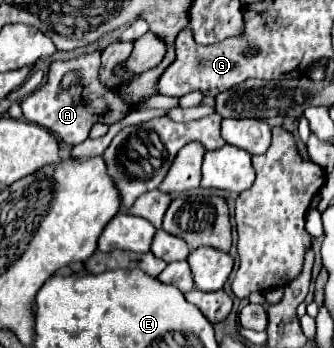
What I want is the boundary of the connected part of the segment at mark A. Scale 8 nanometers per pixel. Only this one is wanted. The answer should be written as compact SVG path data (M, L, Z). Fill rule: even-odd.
M91 52L91 54L81 54L77 60L69 60L69 62L53 62L51 70L47 74L47 84L41 86L39 90L35 90L31 96L27 96L21 102L23 108L23 116L33 122L39 124L43 128L47 128L49 132L53 132L57 138L61 138L63 142L75 146L79 142L83 142L91 130L91 126L95 122L105 122L105 124L113 124L117 120L121 120L125 114L129 114L131 110L135 110L129 102L125 102L119 94L117 88L107 88L97 80L97 72L99 72L99 56L101 52ZM67 72L79 72L81 80L71 86L69 90L61 92L59 82L63 78L63 74Z

